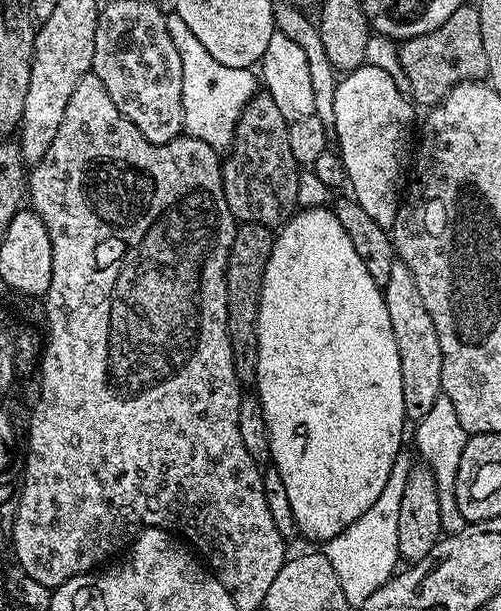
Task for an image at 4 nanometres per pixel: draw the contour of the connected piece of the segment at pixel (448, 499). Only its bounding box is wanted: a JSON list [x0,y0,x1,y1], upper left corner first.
[414,396,468,535]

